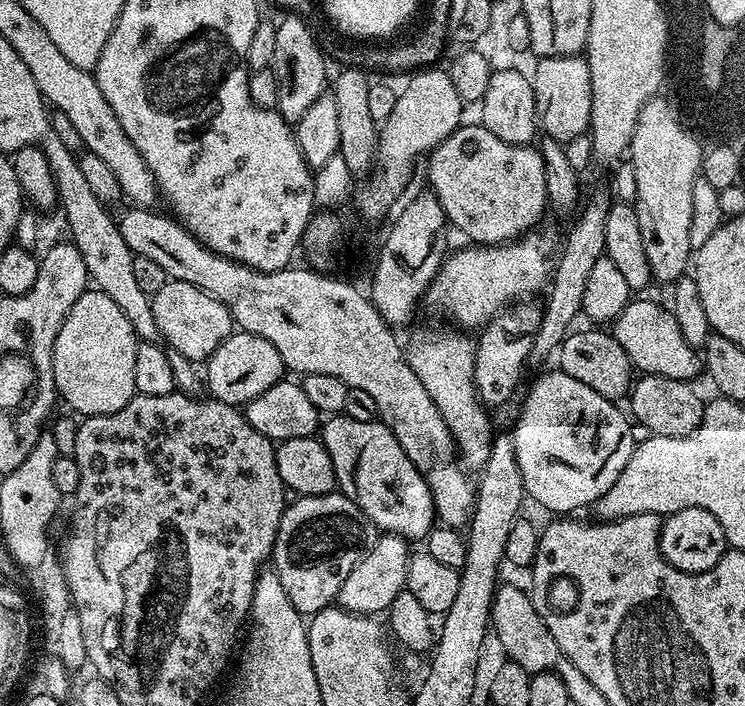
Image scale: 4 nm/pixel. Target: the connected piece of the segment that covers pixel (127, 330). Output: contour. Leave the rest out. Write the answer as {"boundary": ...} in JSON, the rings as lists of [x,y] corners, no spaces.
{"boundary":[[[98,290],[84,292],[78,302],[70,306],[54,342],[52,365],[59,399],[63,403],[65,400],[74,411],[80,412],[81,417],[114,414],[114,410],[122,410],[122,406],[126,406],[126,402],[130,402],[137,395],[134,382],[134,354],[137,343],[136,331],[130,326],[126,314],[118,310],[111,298],[106,298],[106,294]]]}

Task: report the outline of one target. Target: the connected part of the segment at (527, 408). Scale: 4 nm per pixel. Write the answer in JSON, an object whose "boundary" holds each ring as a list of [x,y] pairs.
{"boundary":[[[553,370],[538,377],[524,396],[516,429],[510,432],[525,493],[531,499],[533,496],[542,507],[556,512],[552,514],[576,514],[587,504],[588,507],[595,505],[596,500],[614,486],[618,474],[626,470],[634,447],[629,417],[620,407],[619,403],[598,394],[598,390],[586,386],[586,382],[578,382],[578,378],[570,378],[565,372]]]}

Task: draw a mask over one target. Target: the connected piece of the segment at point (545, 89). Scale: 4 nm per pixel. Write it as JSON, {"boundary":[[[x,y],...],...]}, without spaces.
{"boundary":[[[583,55],[545,56],[535,61],[536,69],[530,72],[534,98],[536,99],[536,118],[538,128],[544,136],[567,142],[585,135],[592,122],[592,87],[587,59]]]}

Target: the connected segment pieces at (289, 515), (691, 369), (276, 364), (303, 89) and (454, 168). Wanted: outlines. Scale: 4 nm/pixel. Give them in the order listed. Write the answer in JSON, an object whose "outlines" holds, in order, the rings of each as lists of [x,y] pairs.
{"outlines":[[[[339,491],[321,496],[302,496],[293,501],[282,514],[270,560],[282,582],[282,590],[286,590],[292,605],[300,611],[301,616],[311,618],[339,597],[342,582],[350,578],[350,570],[354,570],[354,566],[358,566],[358,562],[362,562],[362,558],[376,545],[378,529],[358,504]]],[[[629,299],[628,305],[622,310],[622,314],[616,316],[610,331],[613,338],[622,346],[622,350],[626,350],[632,367],[637,373],[649,376],[665,376],[666,378],[689,382],[695,381],[696,375],[701,375],[701,353],[690,342],[686,342],[686,338],[682,338],[682,329],[678,326],[671,307],[664,305],[663,308],[662,305],[655,304],[652,300]]],[[[239,330],[233,331],[231,336],[224,339],[222,346],[214,350],[214,354],[206,361],[206,367],[206,388],[212,391],[209,392],[211,399],[237,406],[247,406],[254,398],[258,398],[258,394],[266,394],[270,386],[286,376],[282,354],[278,354],[278,350],[266,342],[266,338]]],[[[288,14],[286,18],[277,23],[274,34],[274,58],[272,68],[275,71],[277,86],[277,104],[281,116],[289,122],[300,120],[306,110],[322,95],[325,95],[324,79],[328,72],[324,69],[324,56],[312,37],[312,32],[303,24],[305,22],[299,15]]],[[[475,122],[476,124],[465,123],[463,126],[456,129],[447,136],[437,148],[433,148],[430,155],[427,157],[428,163],[428,184],[427,187],[438,198],[445,216],[448,217],[449,225],[454,229],[457,228],[464,236],[469,236],[469,241],[475,242],[480,246],[495,246],[497,244],[507,244],[535,229],[536,223],[540,220],[540,215],[543,214],[544,208],[549,207],[548,203],[548,187],[546,186],[546,166],[542,154],[532,146],[527,144],[511,144],[510,142],[502,142],[502,138],[494,138],[494,134],[490,134],[490,130],[486,130],[483,123]]]]}

